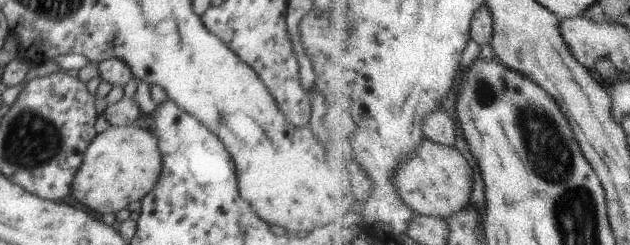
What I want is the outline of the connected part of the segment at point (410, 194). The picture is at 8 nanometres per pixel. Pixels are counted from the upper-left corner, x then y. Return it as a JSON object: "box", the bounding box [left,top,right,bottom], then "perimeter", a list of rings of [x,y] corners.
{"box":[398,138,474,220],"perimeter":[[[427,138],[414,158],[406,162],[402,170],[398,170],[398,188],[402,190],[402,198],[420,215],[448,220],[464,210],[470,210],[474,196],[474,168],[458,148]]]}

